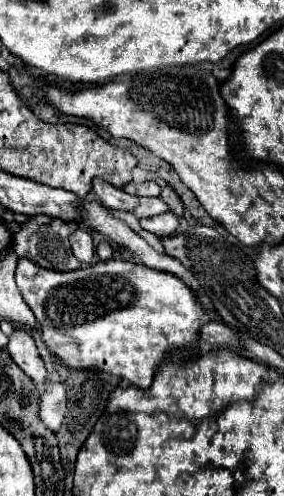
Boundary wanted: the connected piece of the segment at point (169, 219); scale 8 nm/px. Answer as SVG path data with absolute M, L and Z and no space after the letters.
M166 212L166 214L154 216L154 218L142 218L140 226L142 226L142 230L164 238L164 236L170 236L170 234L176 232L178 218L174 216L174 212Z

